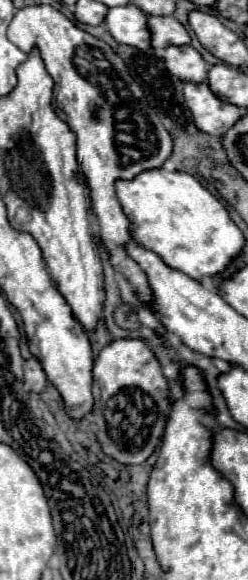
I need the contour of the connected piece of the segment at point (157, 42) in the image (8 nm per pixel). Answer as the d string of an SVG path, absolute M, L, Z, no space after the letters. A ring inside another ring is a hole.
M150 16L148 28L152 32L154 48L168 48L170 44L176 44L176 46L190 44L188 30L174 16Z

